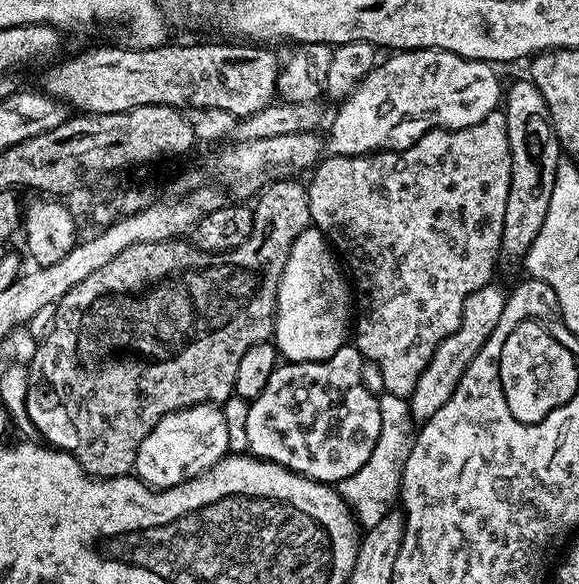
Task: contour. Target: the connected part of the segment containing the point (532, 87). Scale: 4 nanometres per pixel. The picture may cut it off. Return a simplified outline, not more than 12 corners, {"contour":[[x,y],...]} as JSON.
{"contour":[[531,78],[502,111],[512,177],[500,250],[520,262],[538,238],[562,149]]}

